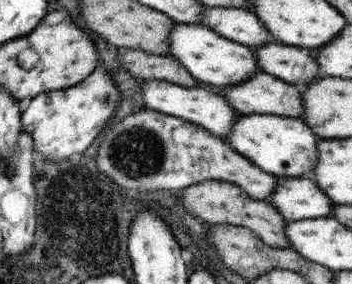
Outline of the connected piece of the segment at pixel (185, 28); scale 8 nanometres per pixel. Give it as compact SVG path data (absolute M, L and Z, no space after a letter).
M176 22L173 30L169 33L167 42L172 57L181 61L181 64L197 80L215 85L215 87L238 85L260 70L255 51L250 46L230 41L202 24Z

